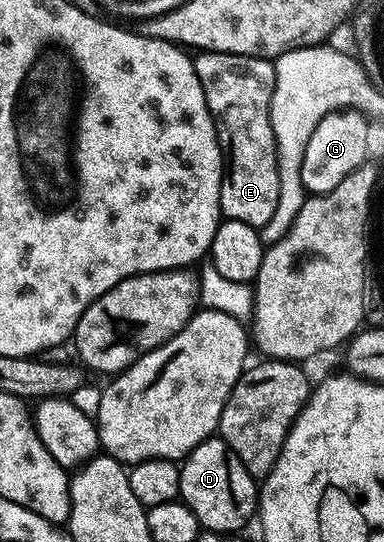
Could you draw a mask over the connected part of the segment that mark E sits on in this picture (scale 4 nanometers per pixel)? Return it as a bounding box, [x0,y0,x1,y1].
[217,53,279,230]

